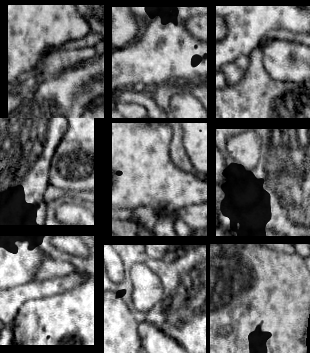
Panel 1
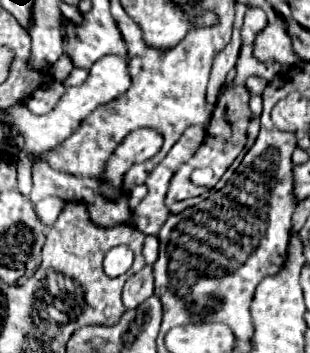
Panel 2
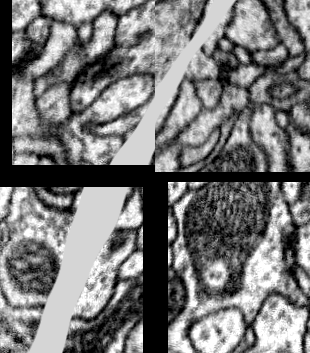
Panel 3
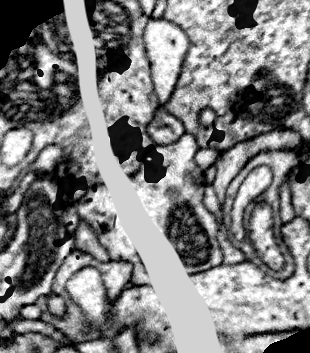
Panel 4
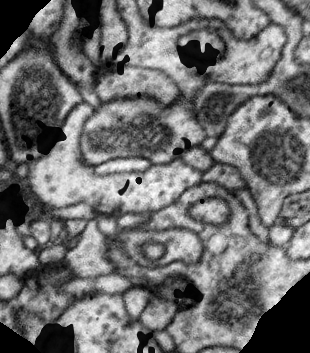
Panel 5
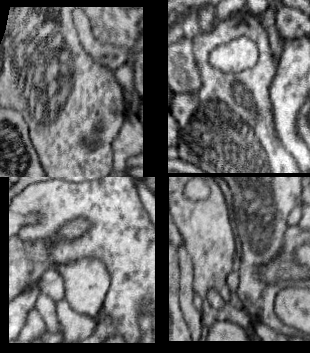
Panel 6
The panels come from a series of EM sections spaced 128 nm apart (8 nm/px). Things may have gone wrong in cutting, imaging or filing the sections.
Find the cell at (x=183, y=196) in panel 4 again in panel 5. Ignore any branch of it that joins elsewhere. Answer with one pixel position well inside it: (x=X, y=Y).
(x=58, y=178)

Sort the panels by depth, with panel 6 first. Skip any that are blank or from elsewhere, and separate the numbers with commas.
6, 2, 3, 5, 1, 4

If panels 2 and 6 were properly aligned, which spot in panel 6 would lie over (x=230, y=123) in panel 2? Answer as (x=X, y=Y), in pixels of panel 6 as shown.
(x=207, y=254)

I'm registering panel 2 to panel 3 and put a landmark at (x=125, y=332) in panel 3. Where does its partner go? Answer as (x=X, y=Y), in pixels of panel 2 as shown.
(x=149, y=345)

